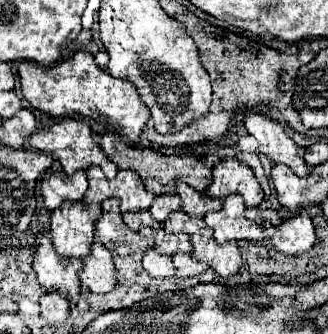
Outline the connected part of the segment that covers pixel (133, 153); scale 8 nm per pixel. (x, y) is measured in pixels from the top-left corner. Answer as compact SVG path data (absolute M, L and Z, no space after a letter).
M104 134L100 136L100 148L104 150L104 154L118 166L118 168L128 168L134 170L148 192L152 194L170 194L176 190L176 182L186 182L188 186L192 186L196 192L204 194L206 186L212 184L212 168L204 164L202 160L194 158L194 156L186 156L186 154L160 154L148 148L138 148L132 144L124 144L124 138L120 134Z

